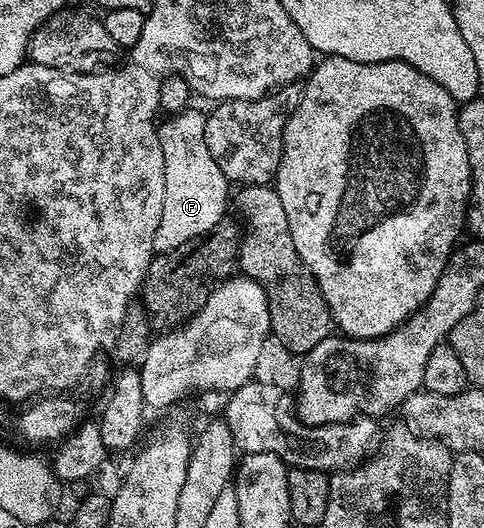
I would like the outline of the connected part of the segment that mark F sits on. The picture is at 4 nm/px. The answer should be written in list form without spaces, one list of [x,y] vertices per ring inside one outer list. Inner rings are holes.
[[[187,108],[169,115],[166,123],[156,130],[156,140],[164,156],[164,180],[166,195],[164,196],[164,212],[160,220],[160,228],[156,228],[154,249],[158,252],[175,250],[181,246],[189,247],[195,240],[201,239],[216,224],[227,217],[228,179],[220,172],[220,164],[212,160],[212,152],[208,152],[206,143],[205,113]]]

